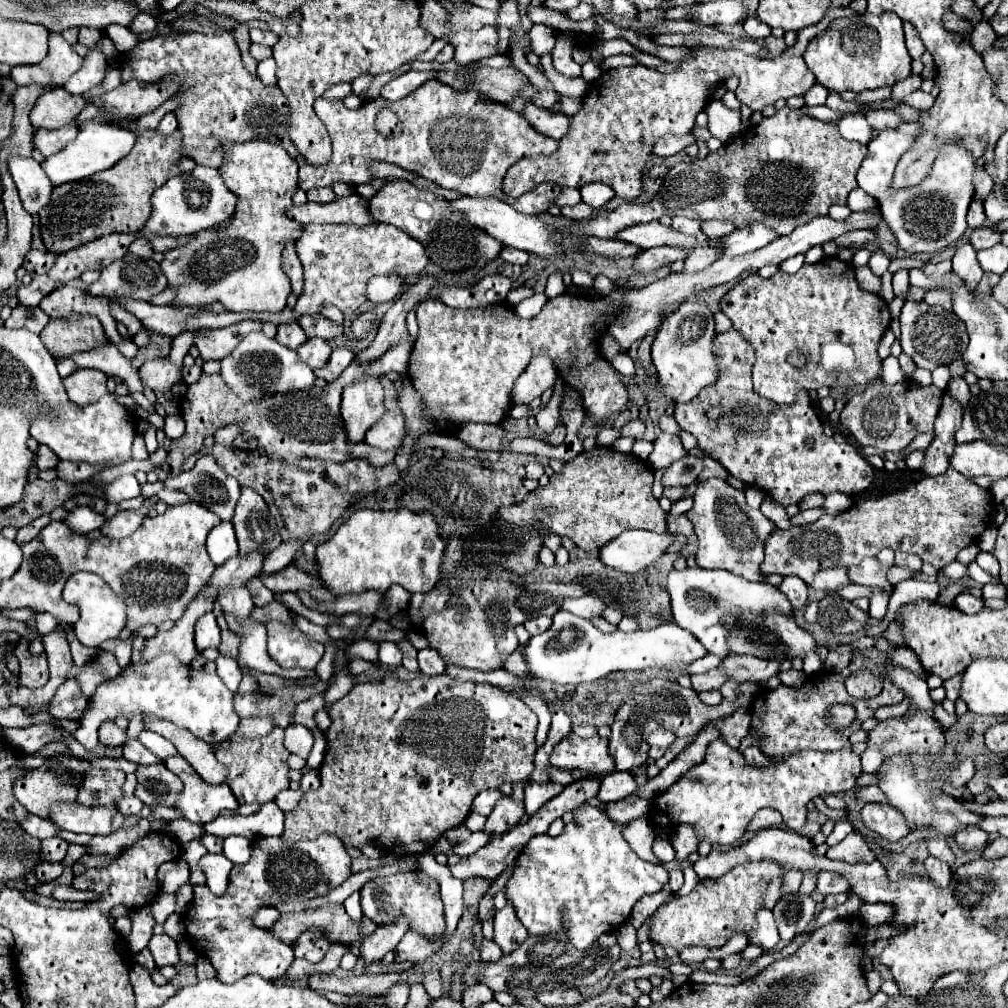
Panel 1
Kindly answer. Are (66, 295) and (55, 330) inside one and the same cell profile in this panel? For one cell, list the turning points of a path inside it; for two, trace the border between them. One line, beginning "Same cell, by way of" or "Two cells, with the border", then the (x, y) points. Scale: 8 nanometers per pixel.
Two cells, with the border (50, 318), (66, 318), (74, 313), (95, 315), (103, 325), (108, 341)

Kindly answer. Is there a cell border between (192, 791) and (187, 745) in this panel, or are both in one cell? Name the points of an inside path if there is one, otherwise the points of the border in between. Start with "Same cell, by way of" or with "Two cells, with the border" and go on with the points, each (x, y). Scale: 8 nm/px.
Two cells, with the border (178, 755), (181, 755), (193, 767), (193, 770), (195, 770), (195, 772), (207, 784), (210, 784), (211, 786), (220, 786), (227, 783)

